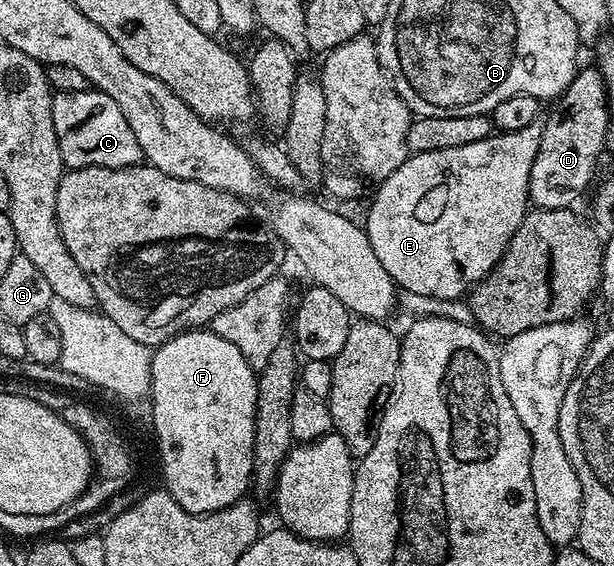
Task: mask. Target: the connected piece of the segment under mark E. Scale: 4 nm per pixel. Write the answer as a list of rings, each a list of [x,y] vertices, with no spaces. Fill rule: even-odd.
[[[535,120],[526,130],[516,130],[514,132],[502,132],[482,138],[482,142],[470,142],[470,146],[450,146],[450,150],[430,150],[429,152],[417,152],[409,155],[407,160],[394,170],[386,179],[381,180],[371,197],[369,220],[366,227],[370,246],[374,254],[378,254],[378,262],[390,274],[392,283],[397,289],[413,292],[414,294],[429,295],[430,298],[440,298],[448,300],[461,299],[471,289],[472,285],[479,282],[491,268],[499,264],[504,258],[504,251],[508,248],[510,238],[514,230],[522,222],[522,218],[530,210],[530,201],[528,199],[528,187],[530,186],[530,166],[534,166],[534,158],[538,154],[538,146],[542,142],[544,133],[544,120]]]

